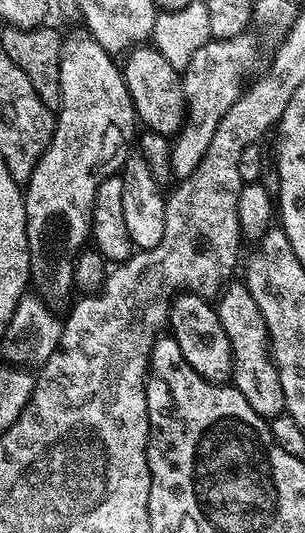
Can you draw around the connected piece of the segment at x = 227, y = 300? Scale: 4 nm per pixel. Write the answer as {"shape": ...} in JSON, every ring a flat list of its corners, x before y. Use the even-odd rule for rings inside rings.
{"shape":[[232,278,224,284,214,304,218,321,226,330,233,356,231,383,254,406,259,416,273,418,285,411,282,384,278,382,278,372,272,365,272,353,268,347,266,322,254,302,254,294,245,286,243,279]]}

